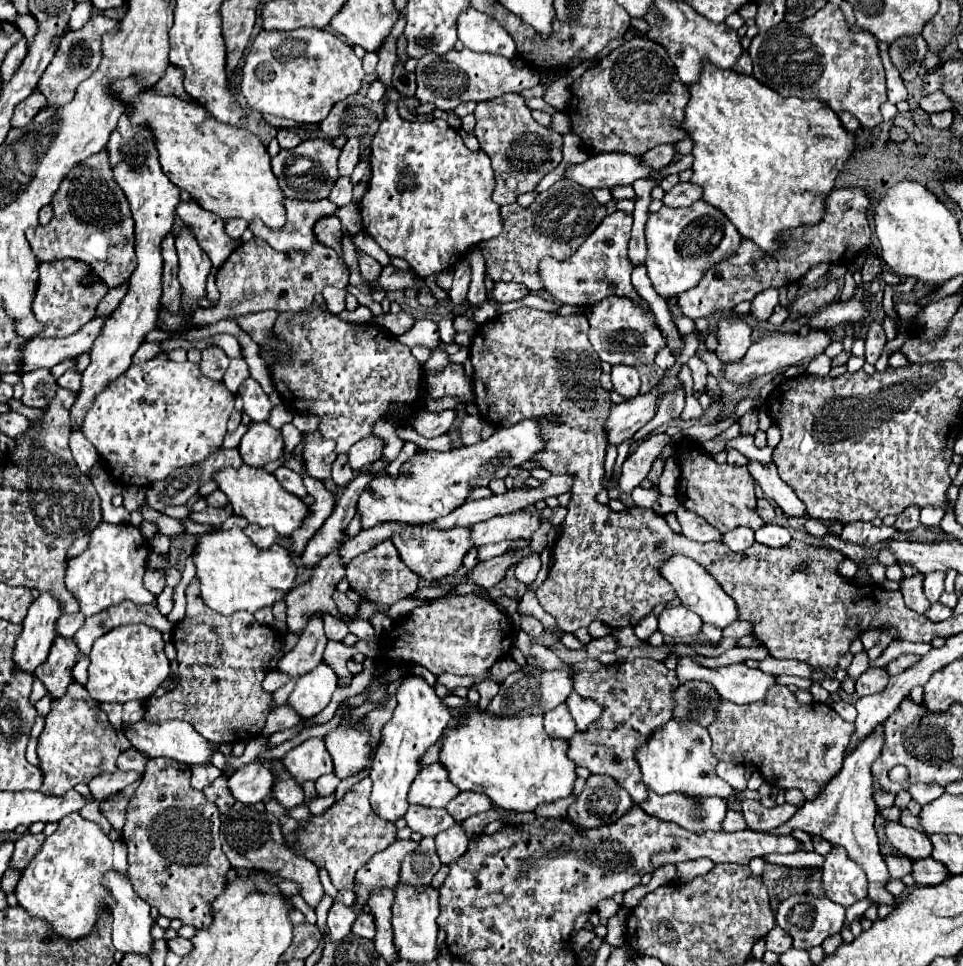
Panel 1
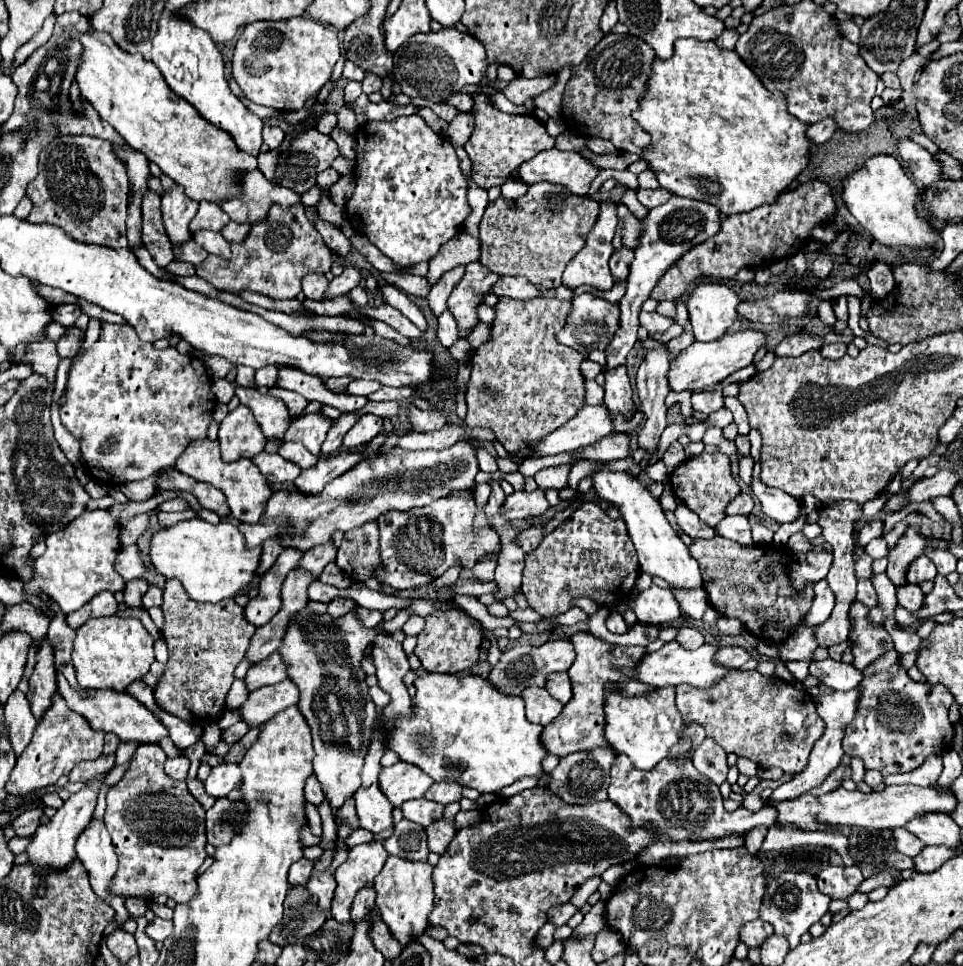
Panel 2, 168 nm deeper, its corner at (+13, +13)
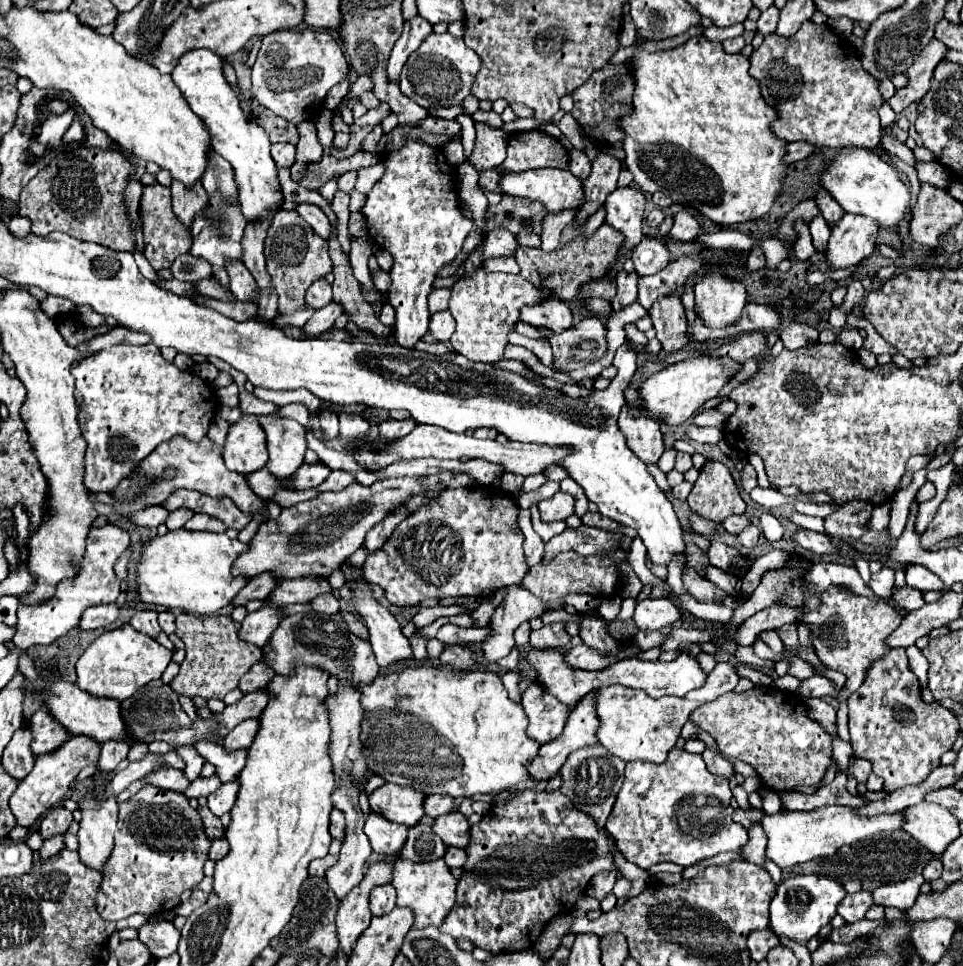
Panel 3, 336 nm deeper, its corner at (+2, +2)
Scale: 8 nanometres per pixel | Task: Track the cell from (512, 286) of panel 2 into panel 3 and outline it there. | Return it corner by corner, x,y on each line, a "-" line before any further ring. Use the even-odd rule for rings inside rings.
549,298
541,304
535,304
533,308
525,306
521,310
521,320
535,326
535,328
549,328
555,334
569,330
573,324
573,316
569,306
559,298

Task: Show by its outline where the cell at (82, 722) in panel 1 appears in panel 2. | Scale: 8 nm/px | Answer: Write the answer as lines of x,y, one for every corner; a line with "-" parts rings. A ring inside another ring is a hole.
56,693
54,703
42,715
30,745
24,749
24,753
16,761
16,767
12,769
10,783
6,787
8,793
26,795
34,789
42,789
46,785
56,783
62,775
68,775
80,761
98,759
102,755
104,735
106,735
104,731
92,729
82,715
70,711
66,701
62,701
62,695

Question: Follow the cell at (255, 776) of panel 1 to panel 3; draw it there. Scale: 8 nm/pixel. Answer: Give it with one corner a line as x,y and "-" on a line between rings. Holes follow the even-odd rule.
237,782
219,786
213,794
207,796
207,808
209,808
215,816
227,814
227,812
233,808
235,800
237,800
237,792
239,792
239,784
237,784

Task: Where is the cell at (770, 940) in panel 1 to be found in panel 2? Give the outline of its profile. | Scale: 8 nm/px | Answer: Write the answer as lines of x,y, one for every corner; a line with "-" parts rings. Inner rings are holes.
754,919
742,927
740,941
744,941
748,947
760,947
772,933
774,933
774,927
770,923
762,919

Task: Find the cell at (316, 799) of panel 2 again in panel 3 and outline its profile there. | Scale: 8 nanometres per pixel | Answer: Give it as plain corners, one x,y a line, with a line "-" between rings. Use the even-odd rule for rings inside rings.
337,808
331,812
331,836
339,842
343,842
345,838
345,816

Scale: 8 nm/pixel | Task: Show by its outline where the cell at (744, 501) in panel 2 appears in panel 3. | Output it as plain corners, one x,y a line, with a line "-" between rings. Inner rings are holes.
729,516
725,522
723,522
723,530
729,532
729,534
739,534
751,520
747,516

